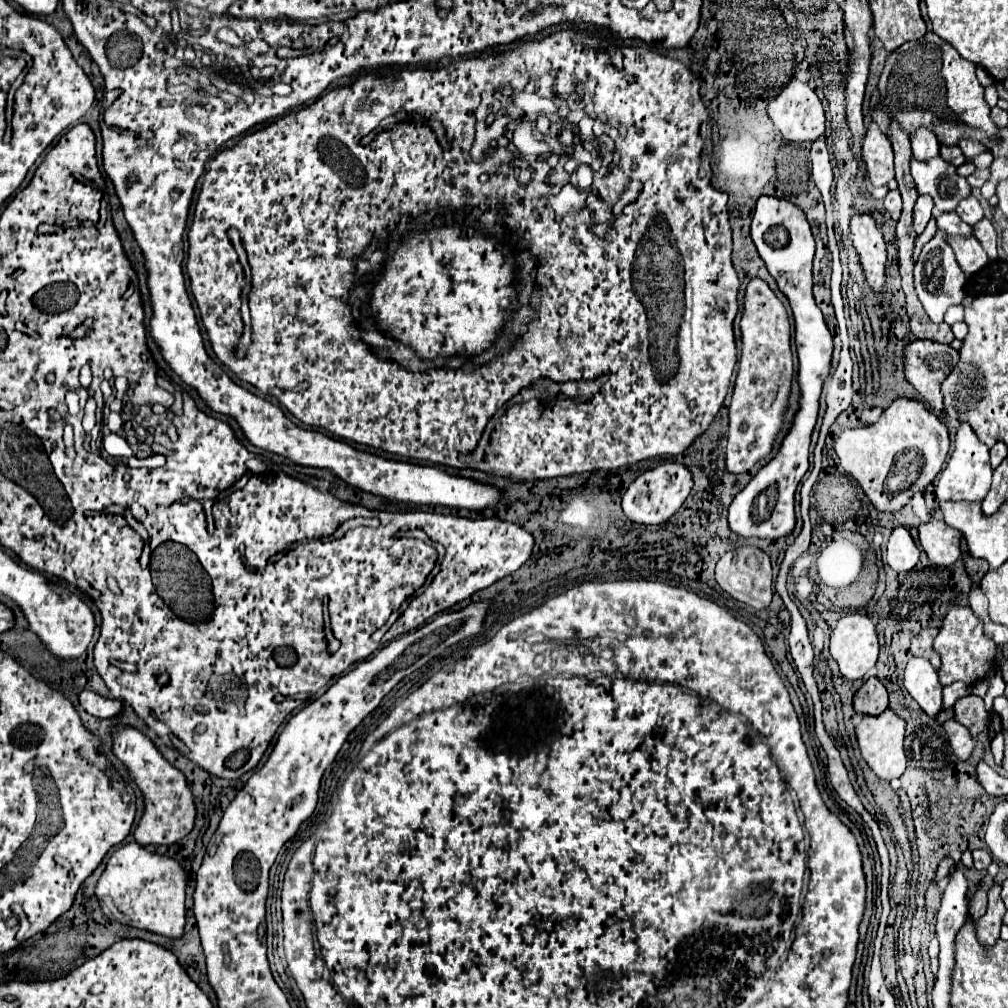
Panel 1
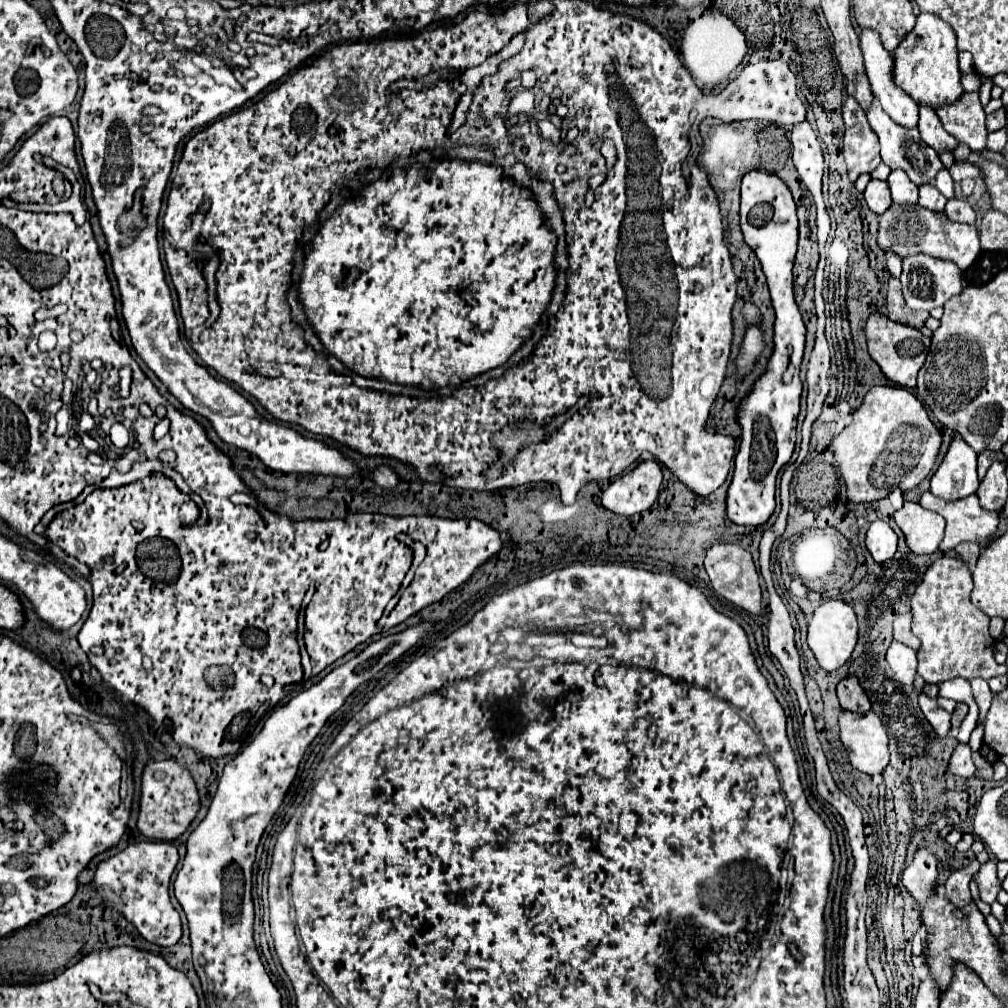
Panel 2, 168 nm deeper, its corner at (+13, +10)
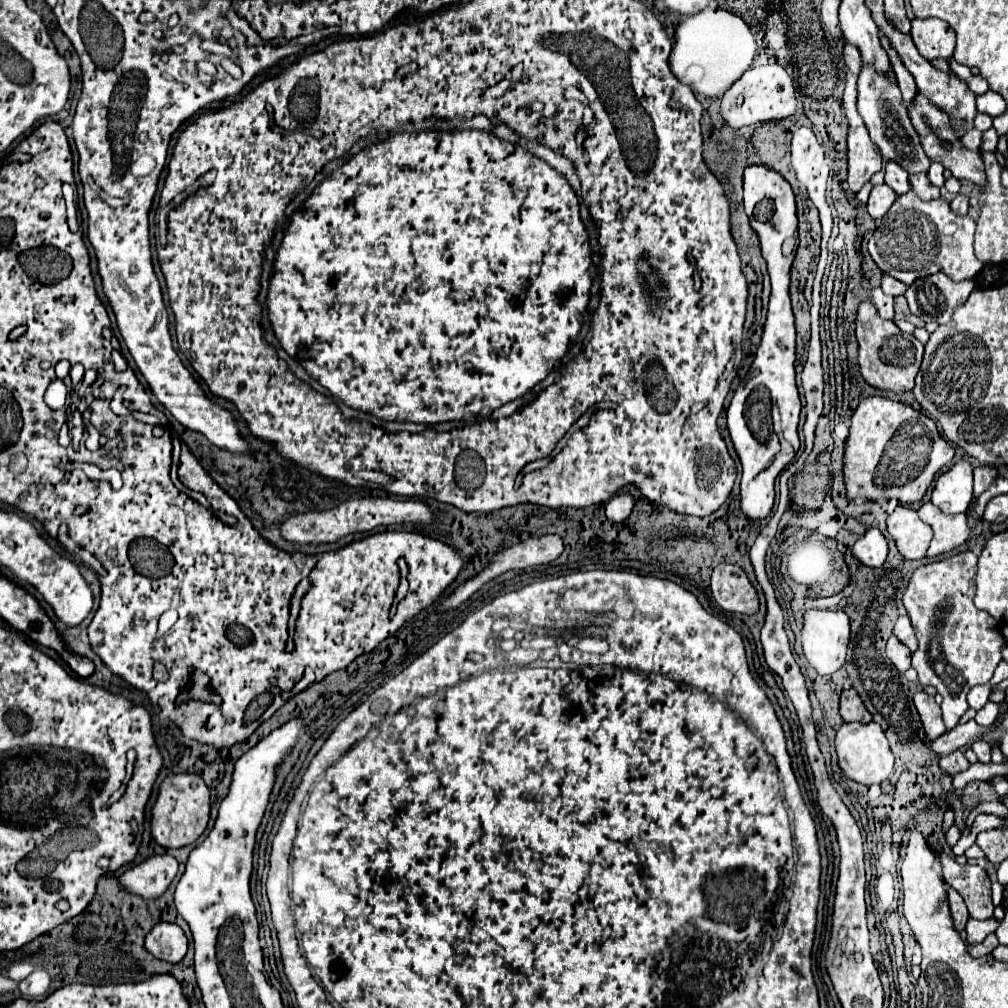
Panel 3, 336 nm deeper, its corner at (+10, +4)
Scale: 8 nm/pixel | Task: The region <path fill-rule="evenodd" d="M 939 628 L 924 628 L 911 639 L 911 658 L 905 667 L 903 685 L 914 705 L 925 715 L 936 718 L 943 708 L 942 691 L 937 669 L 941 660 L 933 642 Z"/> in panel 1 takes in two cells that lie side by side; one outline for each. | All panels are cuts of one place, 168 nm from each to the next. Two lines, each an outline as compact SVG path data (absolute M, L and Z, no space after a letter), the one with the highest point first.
M924 628L911 639L911 656L930 661L933 669L939 669L941 660L939 653L934 650L933 642L939 628Z
M911 656L904 670L903 685L914 705L930 718L936 718L943 708L943 686L940 686L938 672L930 661Z

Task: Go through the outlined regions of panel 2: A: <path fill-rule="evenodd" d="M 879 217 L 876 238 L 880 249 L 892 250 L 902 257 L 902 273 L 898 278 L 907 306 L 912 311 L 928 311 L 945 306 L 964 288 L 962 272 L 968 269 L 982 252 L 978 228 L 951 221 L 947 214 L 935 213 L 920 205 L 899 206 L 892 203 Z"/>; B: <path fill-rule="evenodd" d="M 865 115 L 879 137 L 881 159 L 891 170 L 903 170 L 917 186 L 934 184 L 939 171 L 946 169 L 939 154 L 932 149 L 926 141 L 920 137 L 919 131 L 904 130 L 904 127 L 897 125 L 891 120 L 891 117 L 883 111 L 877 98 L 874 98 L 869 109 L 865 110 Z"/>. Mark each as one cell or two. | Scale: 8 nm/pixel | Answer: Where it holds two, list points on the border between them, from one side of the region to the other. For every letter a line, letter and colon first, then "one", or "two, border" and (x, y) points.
A: two, border (902, 258), (909, 254), (930, 254), (950, 260), (961, 272)
B: one

